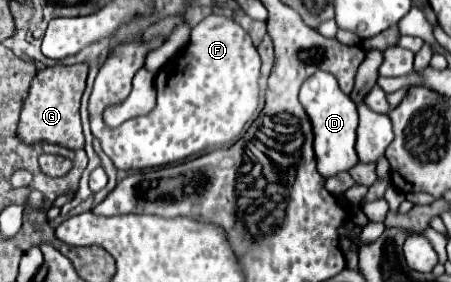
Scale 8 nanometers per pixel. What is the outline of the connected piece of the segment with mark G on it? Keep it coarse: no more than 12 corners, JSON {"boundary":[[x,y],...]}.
{"boundary":[[89,66],[37,72],[23,102],[23,144],[83,148],[79,102]]}

